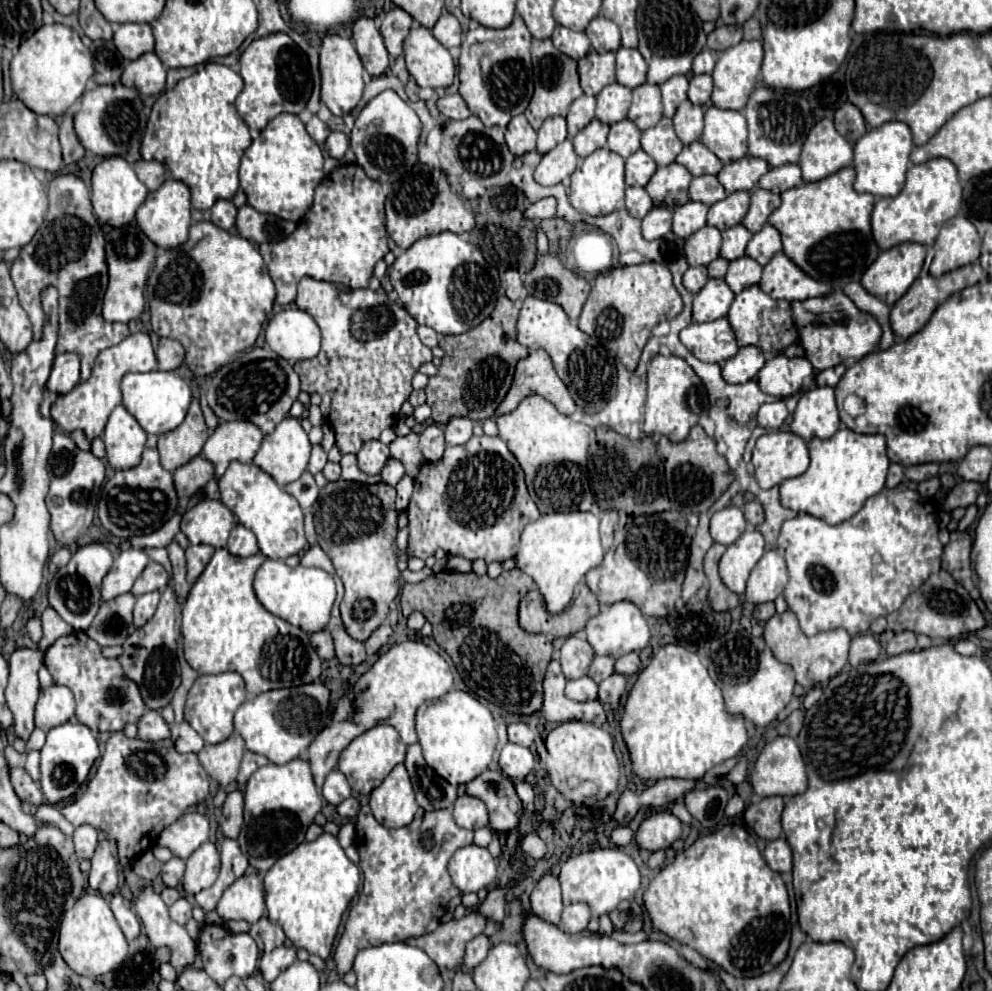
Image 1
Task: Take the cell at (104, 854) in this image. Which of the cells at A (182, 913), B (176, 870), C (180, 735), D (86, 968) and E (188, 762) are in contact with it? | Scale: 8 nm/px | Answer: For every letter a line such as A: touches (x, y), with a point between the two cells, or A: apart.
A: apart
B: apart
C: apart
D: touches (99, 892)
E: touches (113, 842)

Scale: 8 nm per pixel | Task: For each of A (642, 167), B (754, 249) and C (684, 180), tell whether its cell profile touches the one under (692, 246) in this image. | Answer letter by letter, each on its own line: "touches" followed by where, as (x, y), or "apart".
A: apart
B: apart
C: apart

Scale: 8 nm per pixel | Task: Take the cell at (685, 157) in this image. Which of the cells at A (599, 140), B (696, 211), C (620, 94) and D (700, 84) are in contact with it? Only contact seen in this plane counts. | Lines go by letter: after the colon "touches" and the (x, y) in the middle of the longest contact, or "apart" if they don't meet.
A: apart
B: apart
C: apart
D: apart

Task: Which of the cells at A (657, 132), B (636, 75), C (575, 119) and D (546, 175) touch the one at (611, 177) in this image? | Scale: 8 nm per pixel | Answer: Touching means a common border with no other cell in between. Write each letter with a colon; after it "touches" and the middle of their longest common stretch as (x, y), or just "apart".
A: apart
B: apart
C: apart
D: touches (576, 168)

